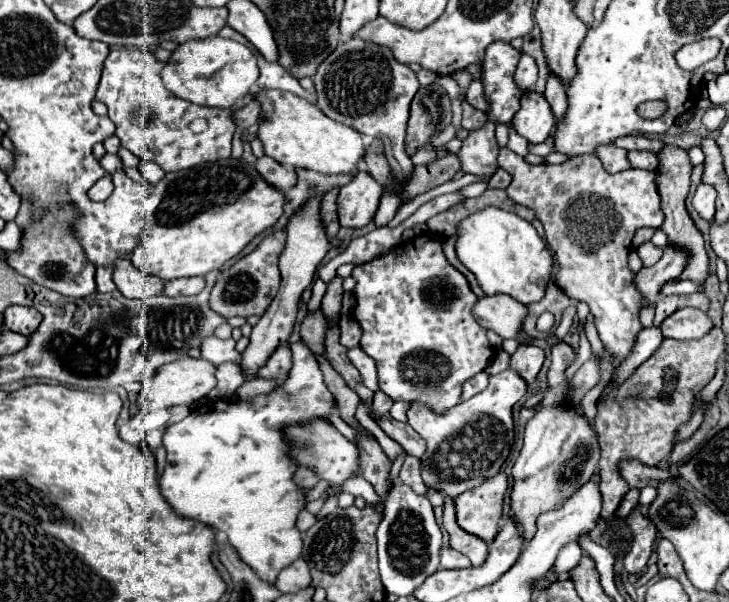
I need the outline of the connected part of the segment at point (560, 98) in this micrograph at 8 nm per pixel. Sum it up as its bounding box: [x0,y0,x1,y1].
[543,72,567,120]

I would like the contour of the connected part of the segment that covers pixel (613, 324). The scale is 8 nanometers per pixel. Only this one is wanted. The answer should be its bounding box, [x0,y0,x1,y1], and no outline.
[499,148,663,364]

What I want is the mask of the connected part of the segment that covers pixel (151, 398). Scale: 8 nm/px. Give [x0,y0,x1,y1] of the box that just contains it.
[139,356,217,408]

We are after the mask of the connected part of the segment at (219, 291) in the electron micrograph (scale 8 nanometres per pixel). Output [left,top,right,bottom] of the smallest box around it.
[209,230,287,318]

